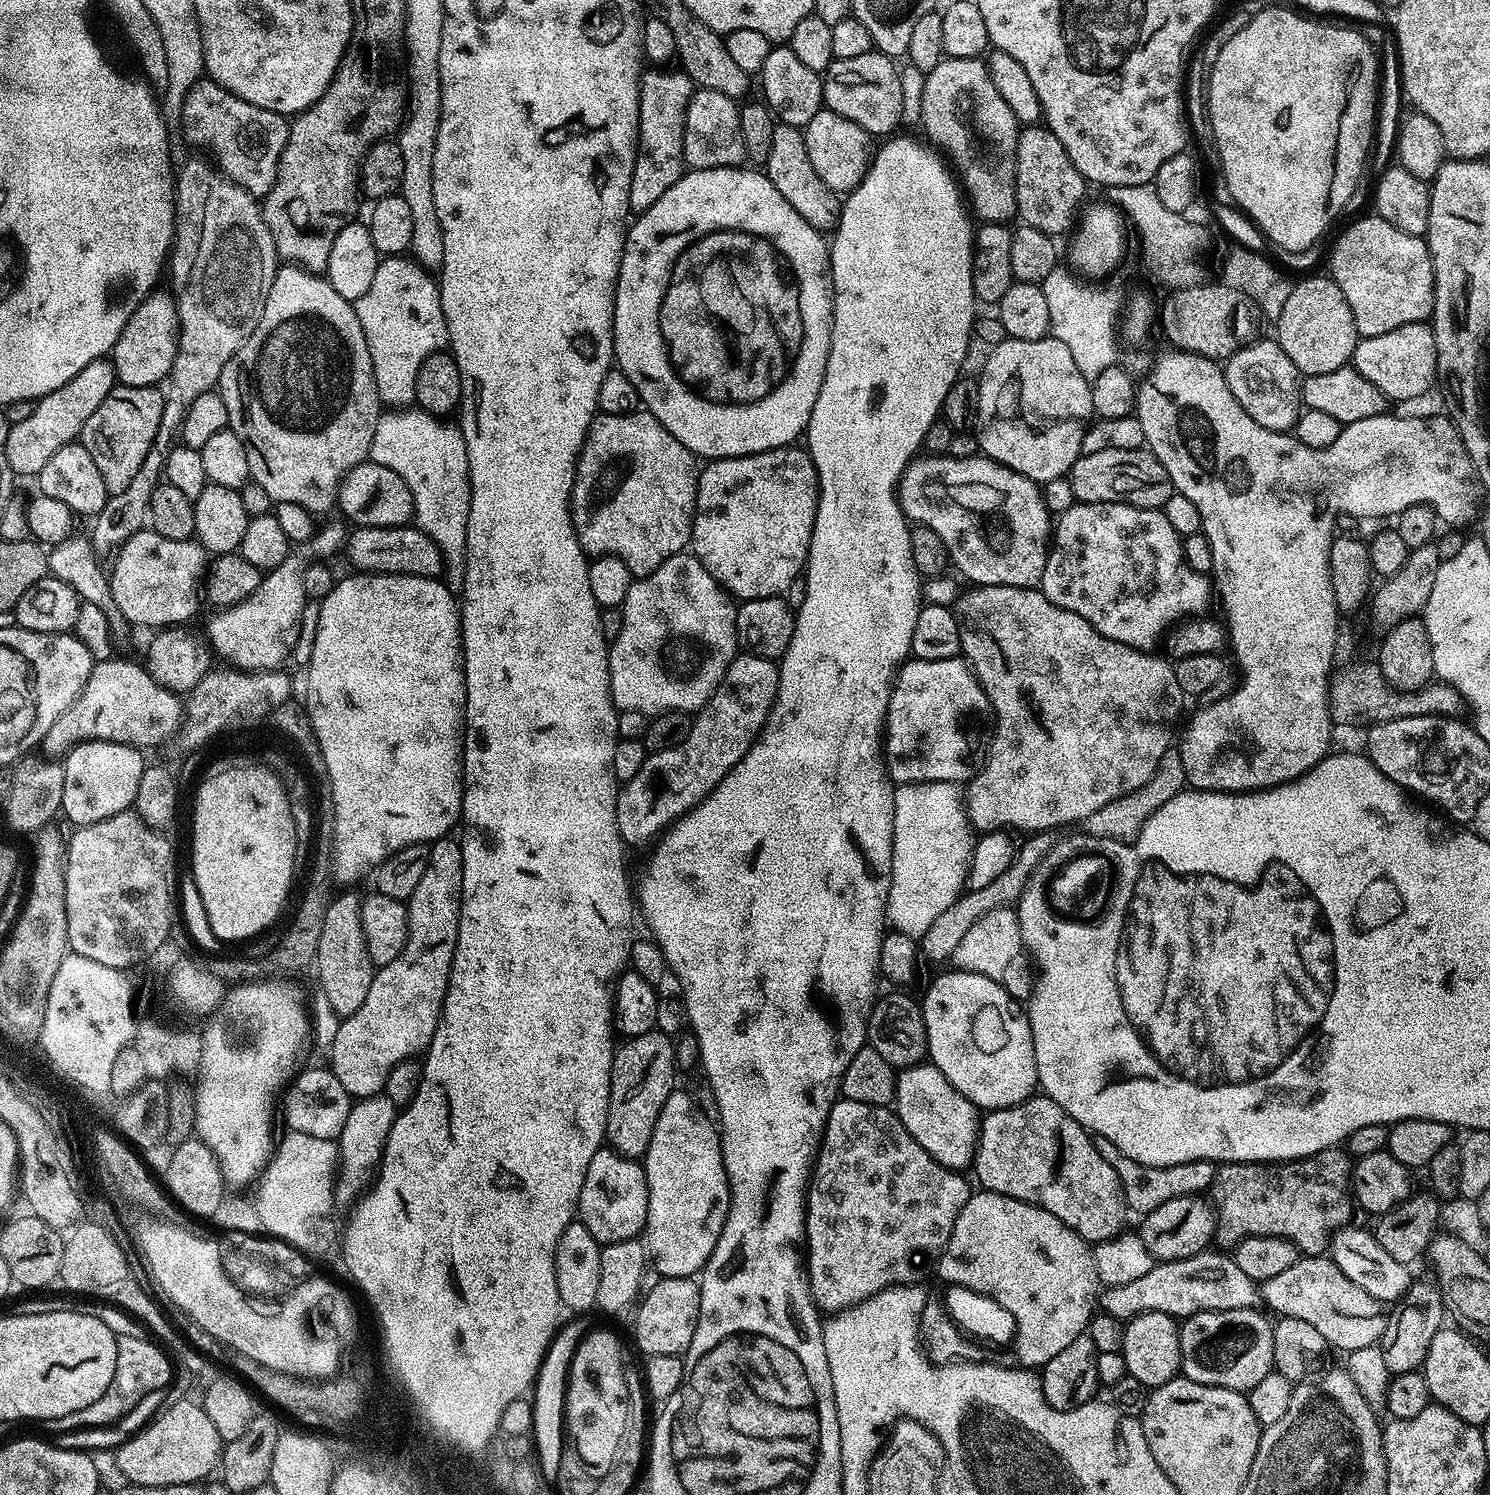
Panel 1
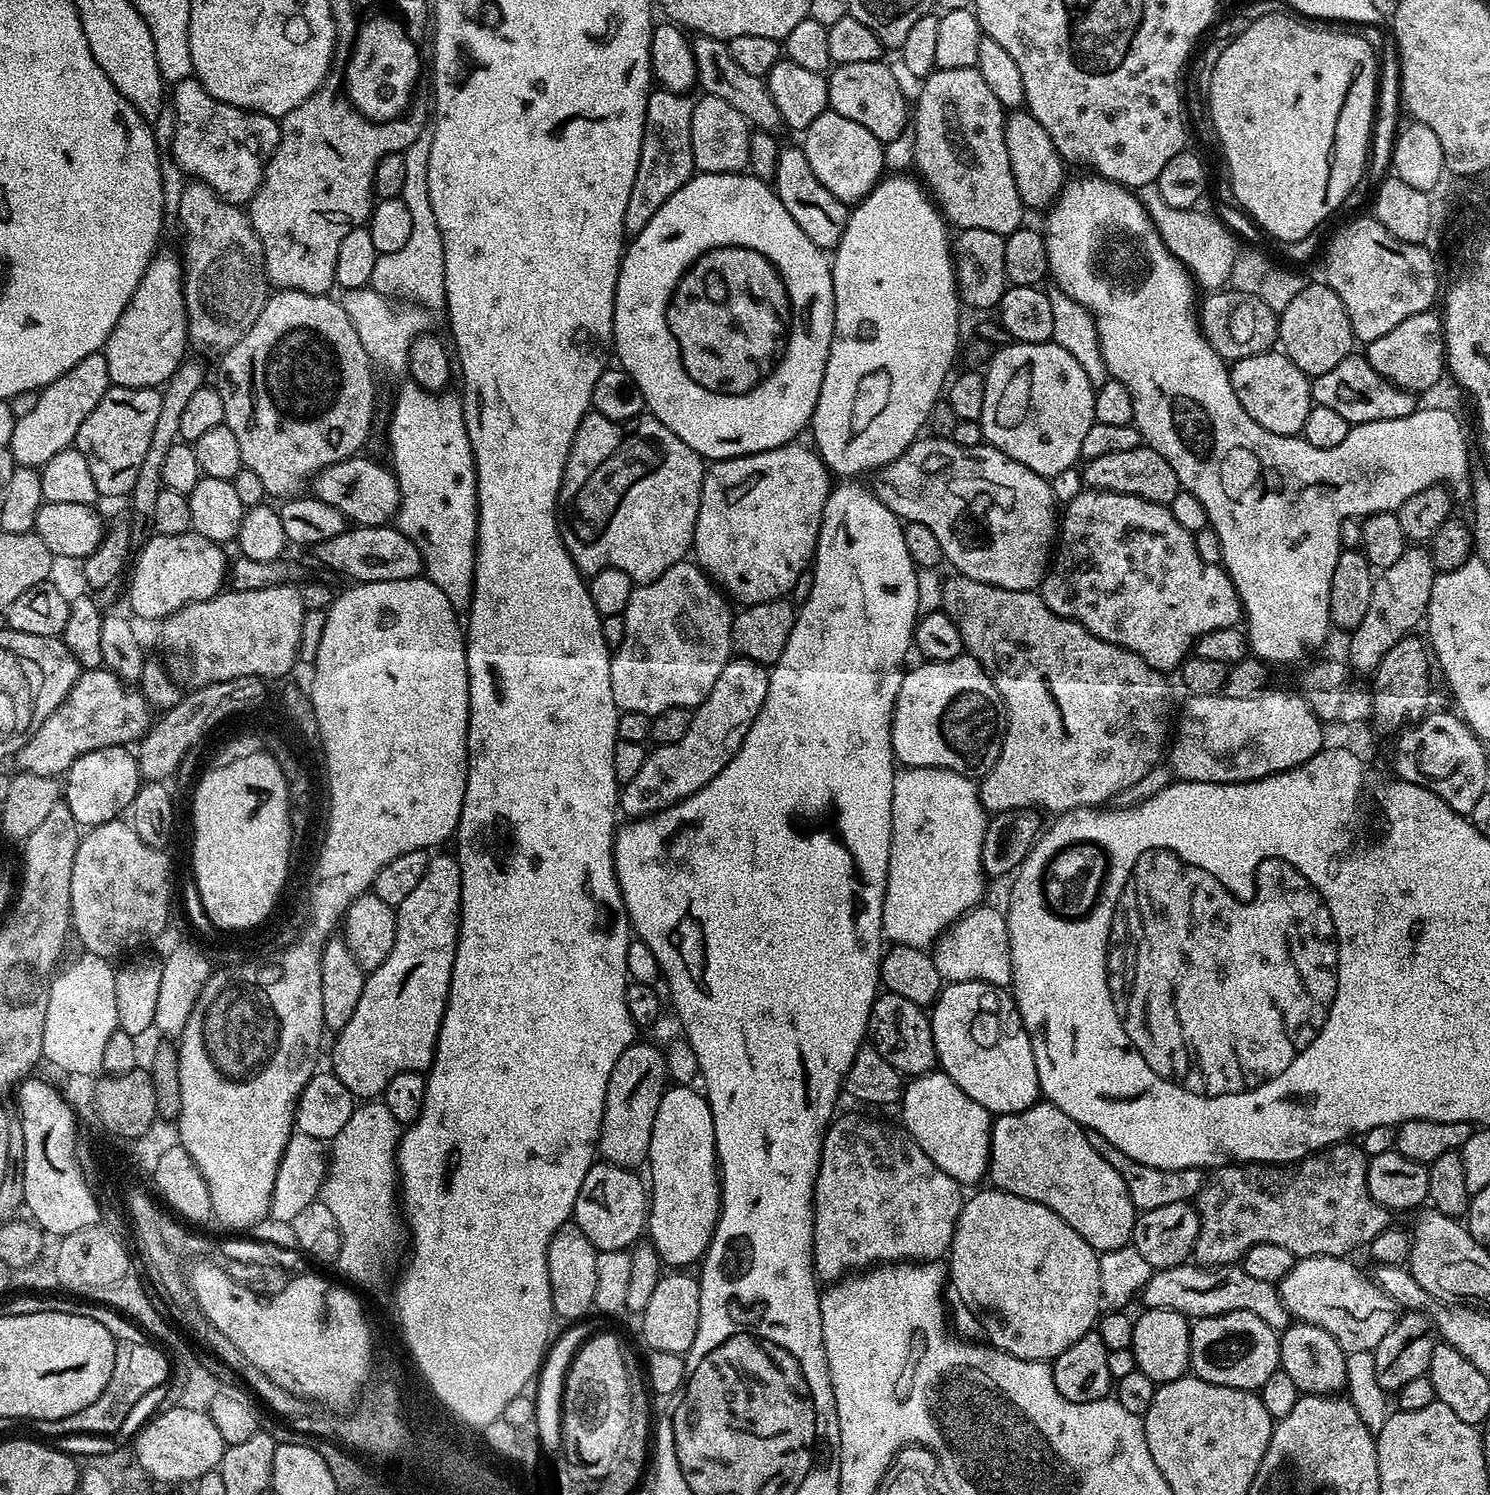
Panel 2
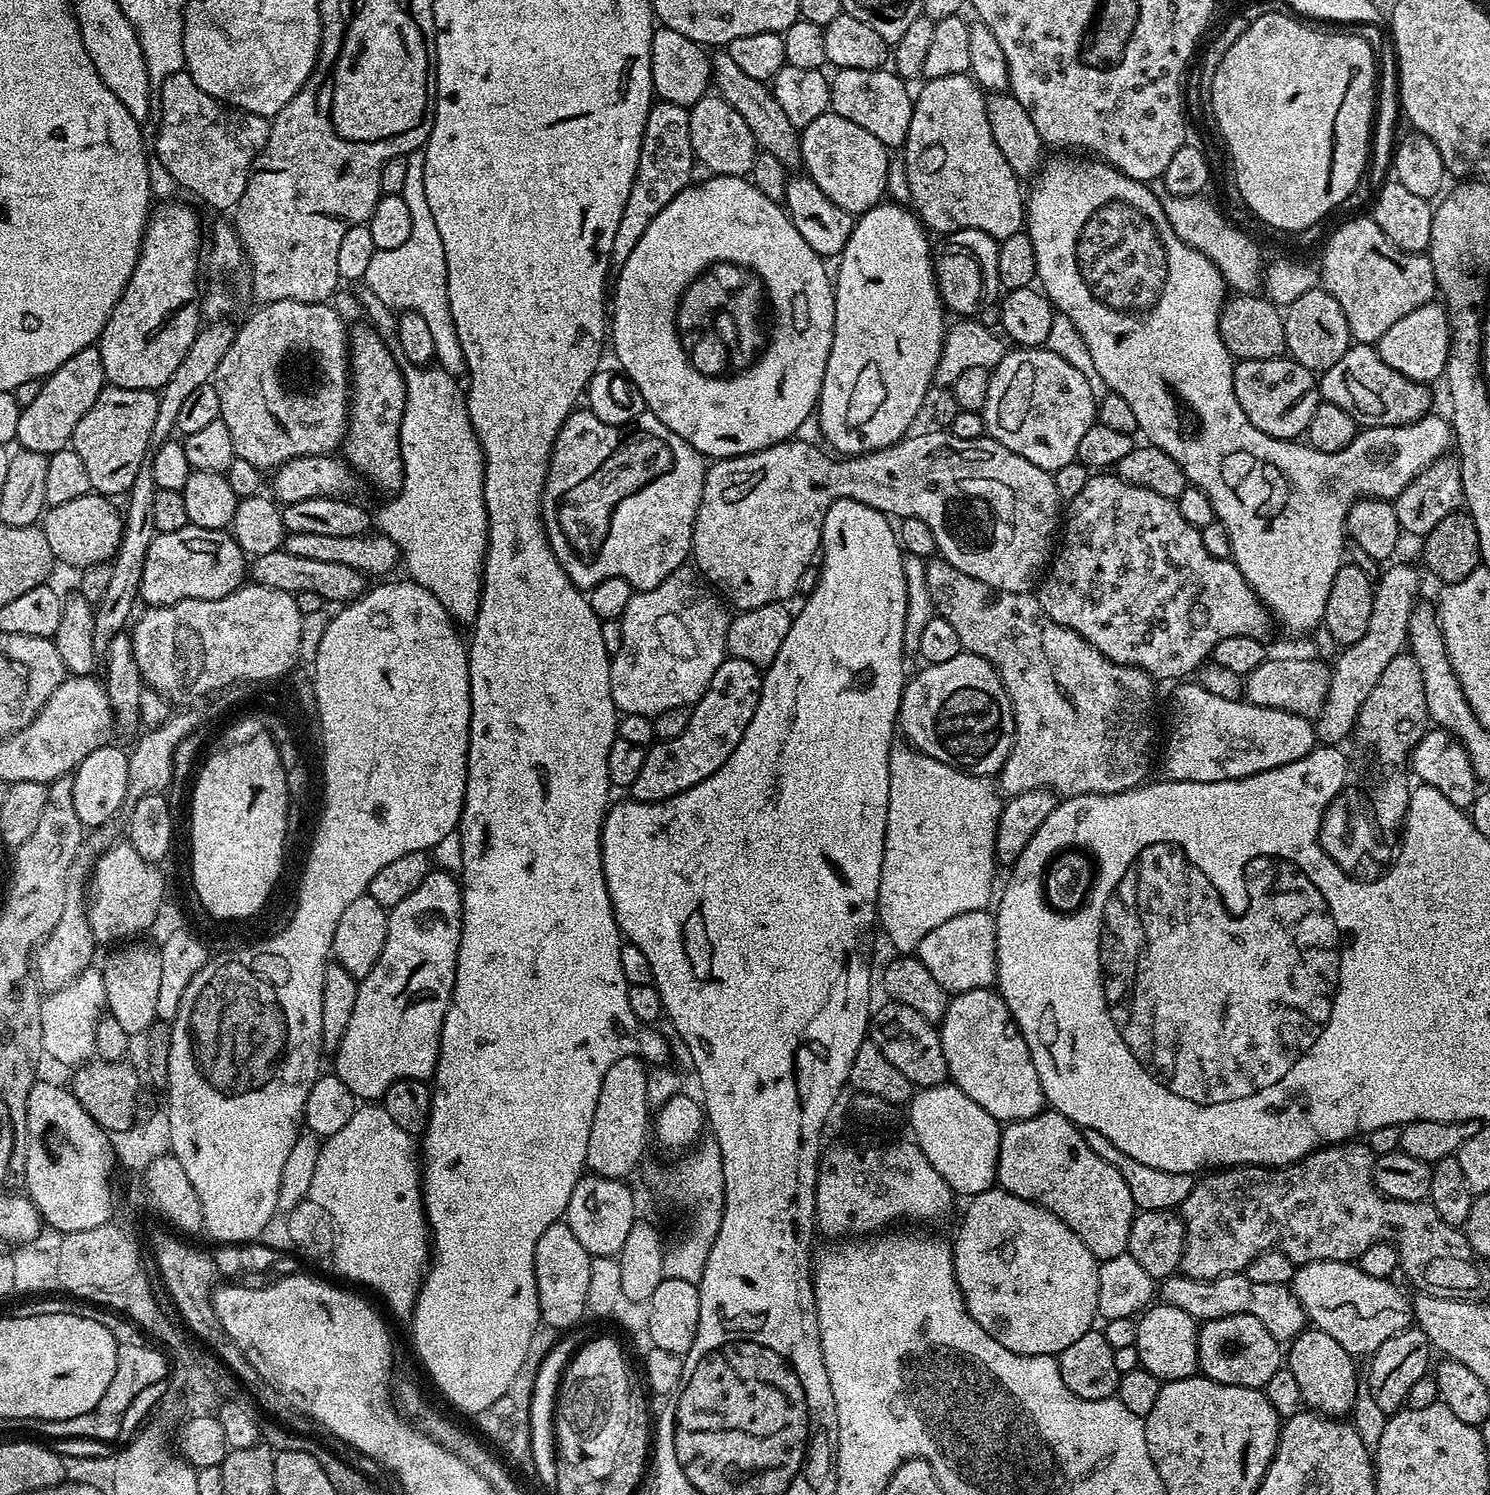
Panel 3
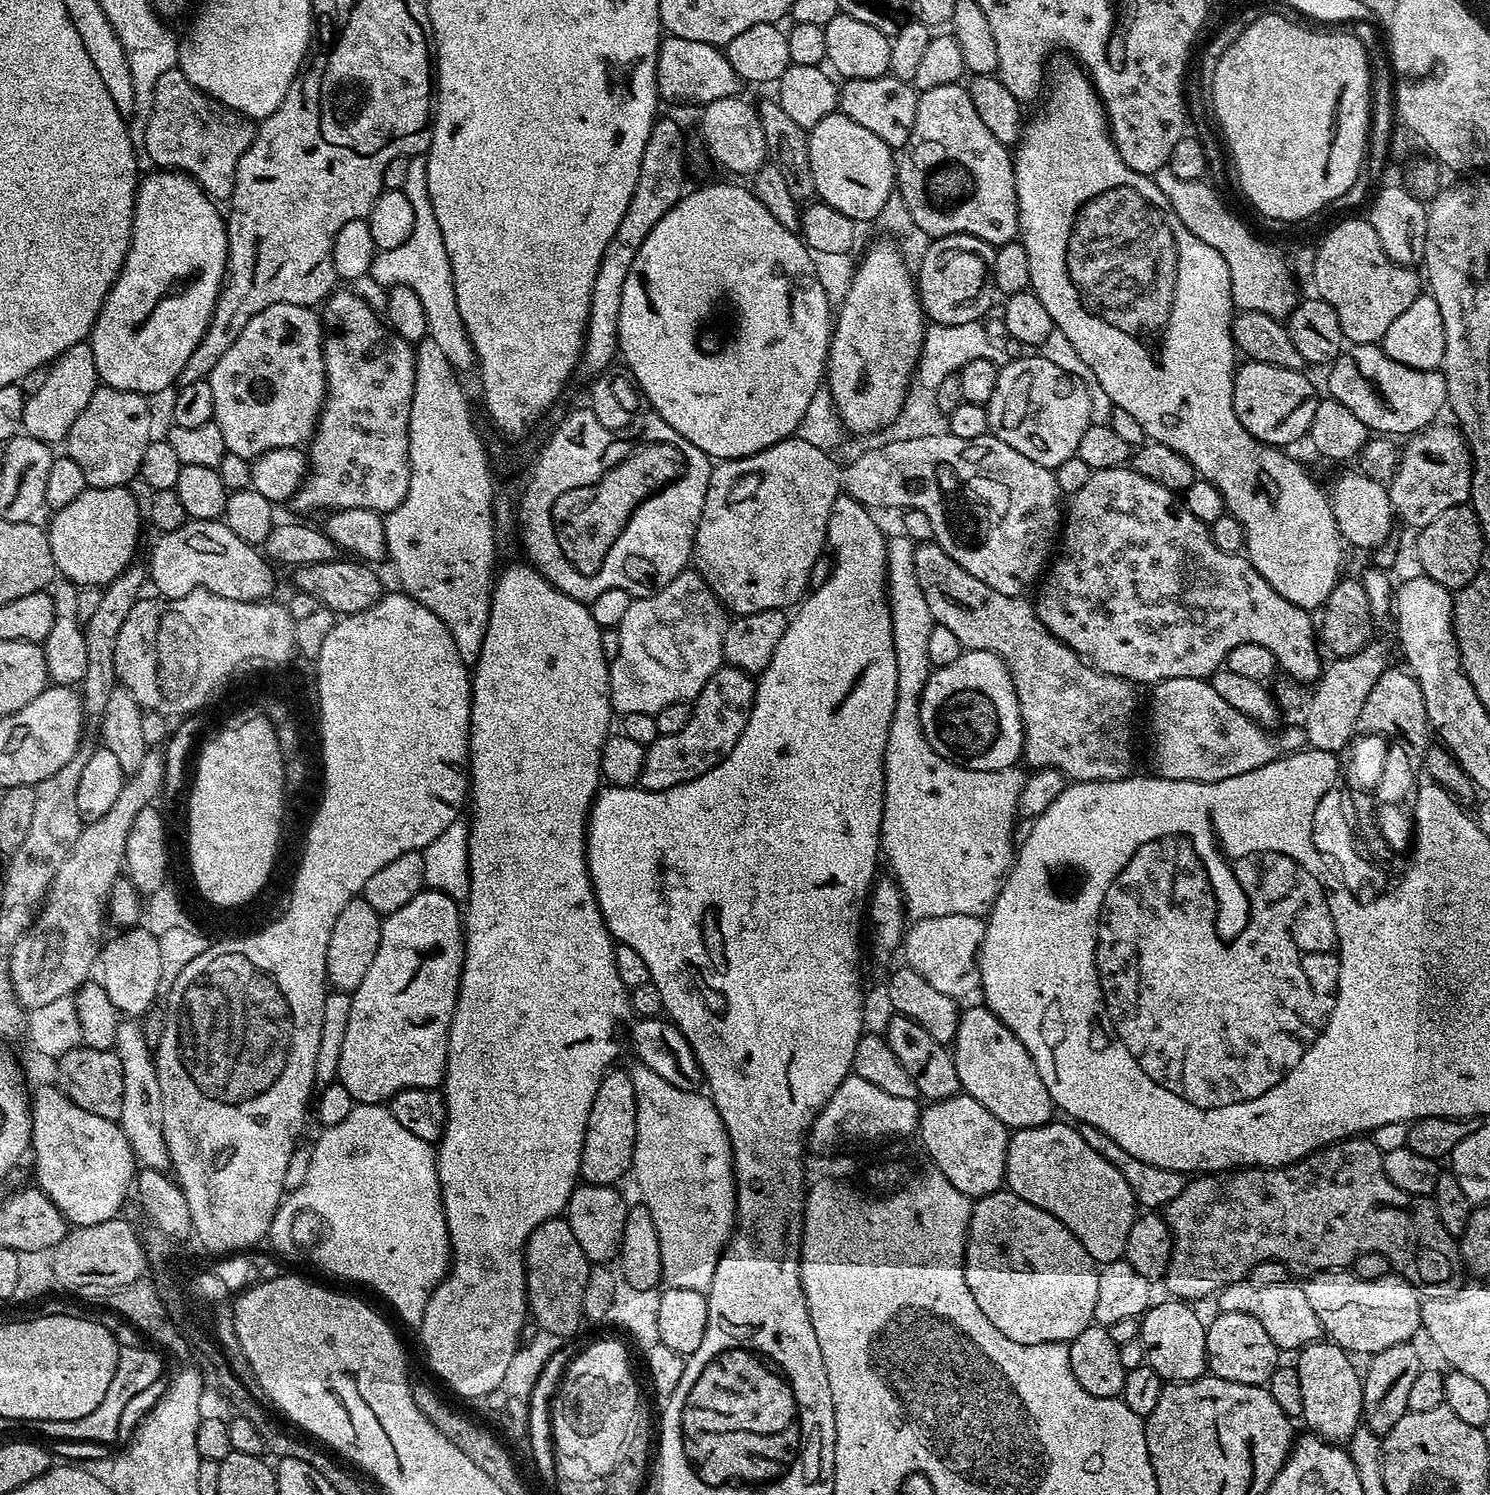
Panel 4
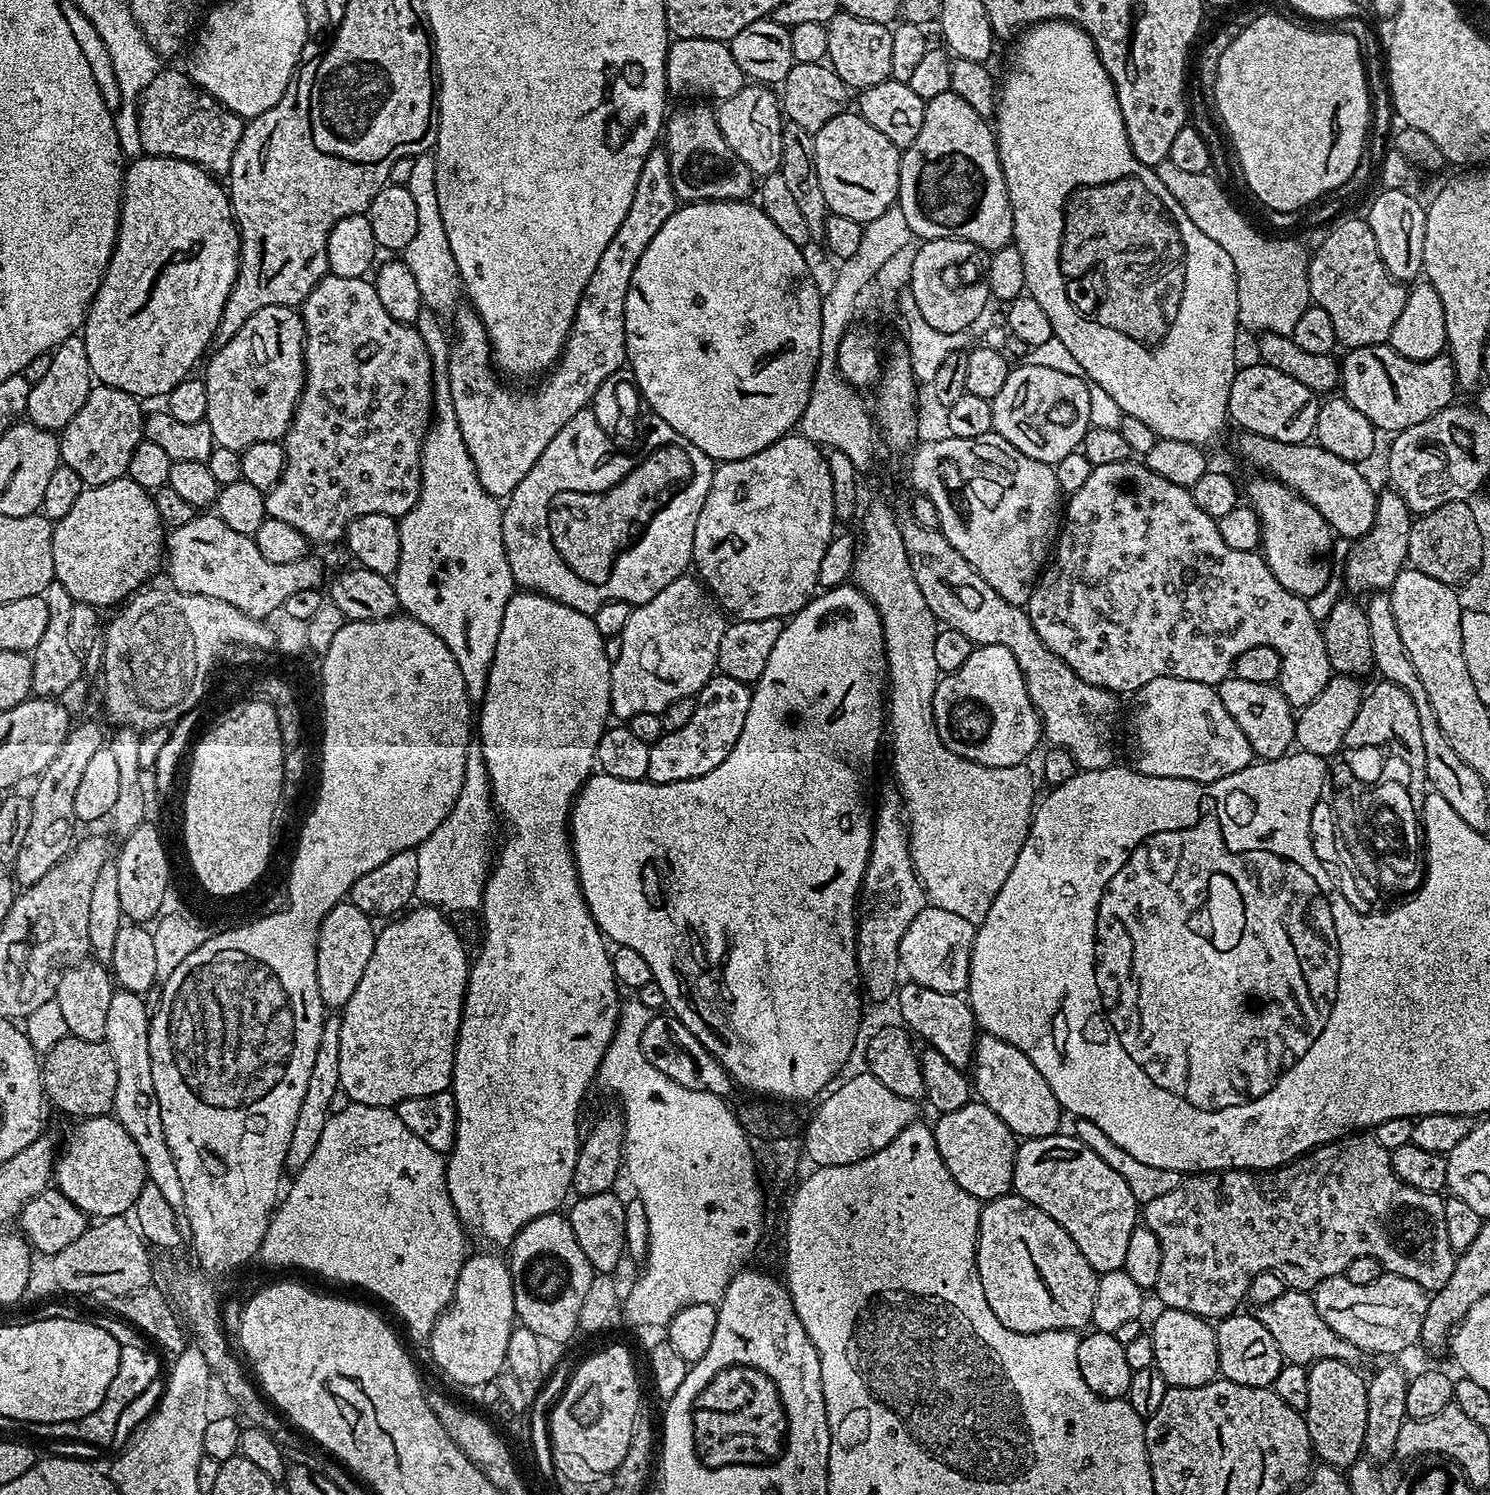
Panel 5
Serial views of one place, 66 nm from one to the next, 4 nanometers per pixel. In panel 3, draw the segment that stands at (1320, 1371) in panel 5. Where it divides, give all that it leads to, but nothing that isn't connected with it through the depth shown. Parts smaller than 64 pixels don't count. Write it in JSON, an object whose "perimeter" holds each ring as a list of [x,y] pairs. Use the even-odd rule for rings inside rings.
{"perimeter":[[[1312,1326],[1295,1336],[1286,1348],[1286,1367],[1294,1374],[1298,1390],[1302,1390],[1304,1404],[1311,1411],[1329,1418],[1344,1418],[1349,1415],[1356,1401],[1357,1361],[1330,1334]]]}

